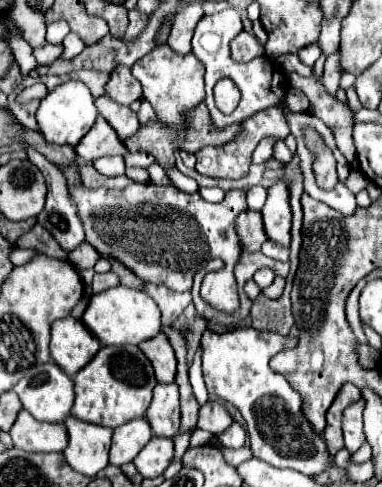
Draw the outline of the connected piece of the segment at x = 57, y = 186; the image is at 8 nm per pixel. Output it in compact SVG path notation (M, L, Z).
M23 143L23 147L27 151L29 161L35 167L39 167L39 171L43 173L43 177L49 185L47 201L45 201L43 211L37 215L37 223L55 237L55 241L59 243L61 249L73 251L79 243L85 241L85 233L83 233L83 225L77 217L77 209L75 209L71 197L67 195L65 177L59 171L59 167L49 163L33 147L29 147L25 143Z

